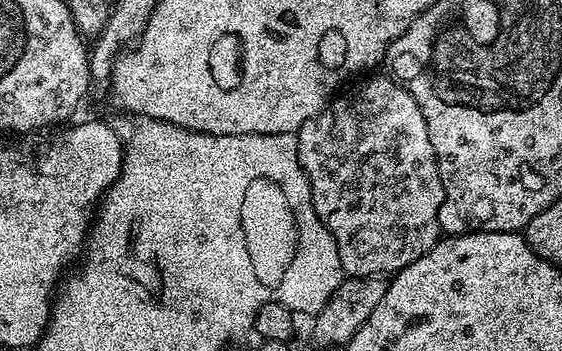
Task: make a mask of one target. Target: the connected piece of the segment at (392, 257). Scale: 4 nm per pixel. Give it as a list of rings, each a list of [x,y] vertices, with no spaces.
[[[372,78],[357,90],[343,94],[333,97],[320,114],[306,120],[295,133],[300,167],[312,189],[310,208],[328,231],[347,277],[391,276],[430,252],[442,237],[438,208],[444,203],[444,189],[434,144],[430,144],[418,100],[395,78]]]

